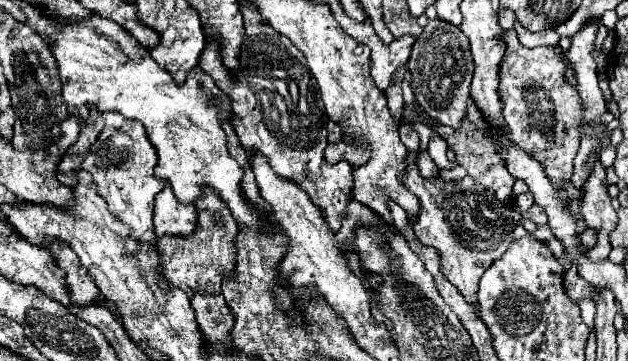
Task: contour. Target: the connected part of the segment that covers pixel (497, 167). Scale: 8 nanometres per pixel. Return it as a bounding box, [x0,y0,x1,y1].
[436,122,514,202]

